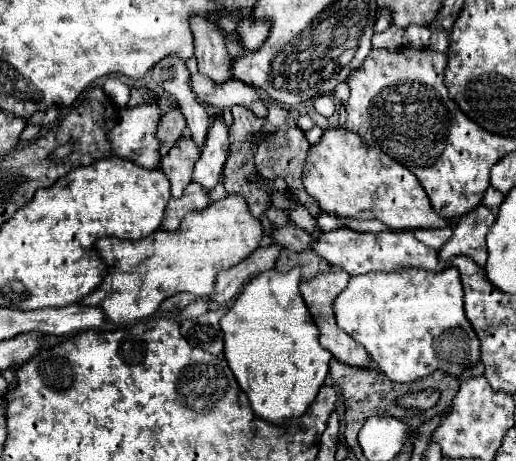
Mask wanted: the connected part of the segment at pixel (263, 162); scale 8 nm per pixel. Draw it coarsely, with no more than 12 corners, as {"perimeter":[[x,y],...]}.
{"perimeter":[[282,127],[258,147],[264,179],[282,177],[314,217],[322,209],[302,187],[310,151],[304,131]]}

